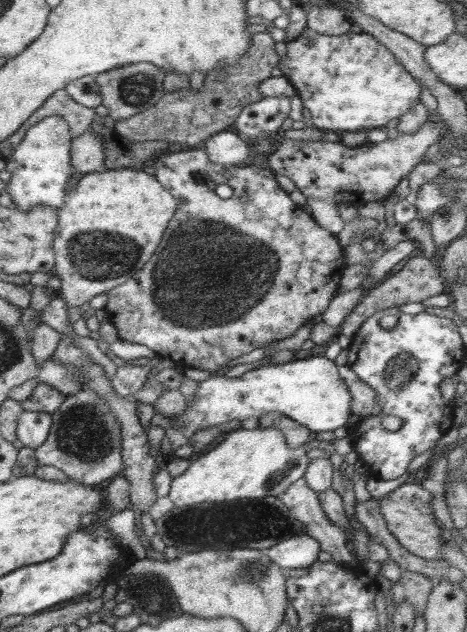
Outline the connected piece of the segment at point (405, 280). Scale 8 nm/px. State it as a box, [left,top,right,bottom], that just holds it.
[337,253,447,338]

